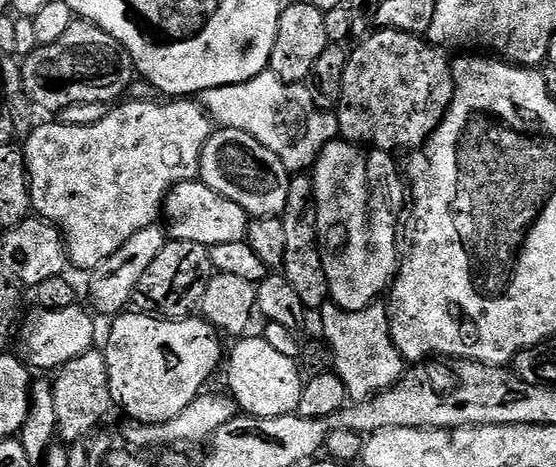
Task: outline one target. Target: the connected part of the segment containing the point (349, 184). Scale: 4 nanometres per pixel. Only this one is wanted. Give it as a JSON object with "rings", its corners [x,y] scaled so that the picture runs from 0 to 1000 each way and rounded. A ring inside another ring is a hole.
{"rings":[[[604,302],[585,310],[585,319],[574,330],[574,343],[567,347],[563,360],[563,381],[567,388],[567,437],[570,439],[570,482],[574,484],[574,535],[581,540],[581,574],[588,587],[588,619],[592,640],[601,655],[617,666],[647,666],[669,655],[682,630],[694,625],[701,617],[721,563],[721,520],[718,529],[718,458],[728,452],[728,383],[721,373],[721,358],[710,351],[712,334],[694,323],[662,321],[658,332],[651,313],[622,302]]]}

